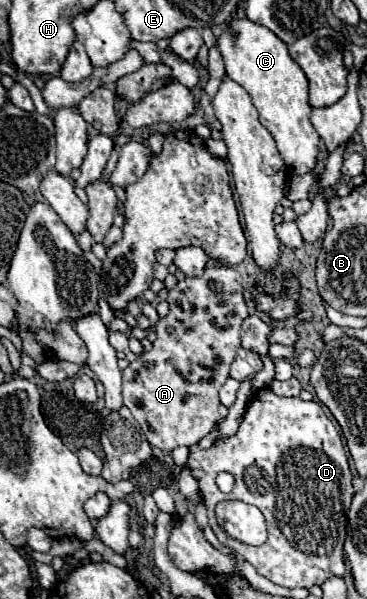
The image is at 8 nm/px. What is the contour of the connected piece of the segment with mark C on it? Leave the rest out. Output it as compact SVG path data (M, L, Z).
M234 16L218 38L218 50L224 58L226 74L250 94L252 104L260 114L260 124L274 136L292 174L314 170L320 136L310 124L312 106L308 104L308 80L302 68L290 58L286 44L266 26Z

